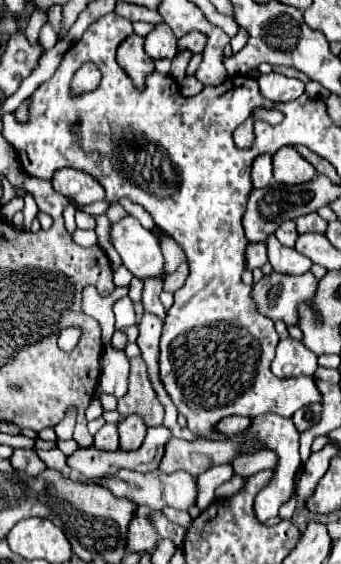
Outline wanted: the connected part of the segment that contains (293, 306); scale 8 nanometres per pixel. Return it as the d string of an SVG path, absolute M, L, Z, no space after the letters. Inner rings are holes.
M271 272L253 286L253 296L263 316L273 322L283 320L287 326L297 326L297 306L299 302L311 302L315 286L317 278L313 272L299 276Z

